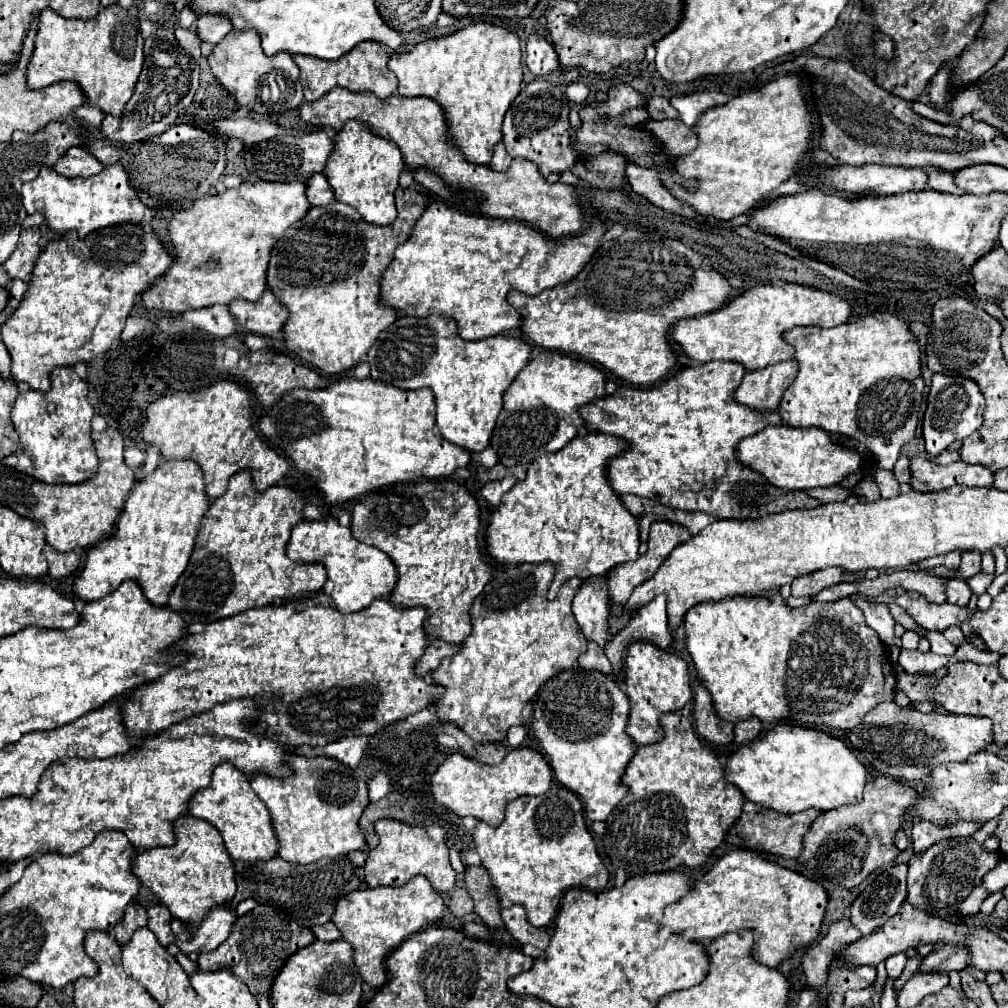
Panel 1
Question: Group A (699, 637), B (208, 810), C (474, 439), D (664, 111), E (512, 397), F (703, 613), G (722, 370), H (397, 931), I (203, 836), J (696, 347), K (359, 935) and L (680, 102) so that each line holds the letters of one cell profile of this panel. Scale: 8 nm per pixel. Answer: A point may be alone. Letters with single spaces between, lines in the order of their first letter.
A F
B
C
D
E
G
H K
I
J
L

